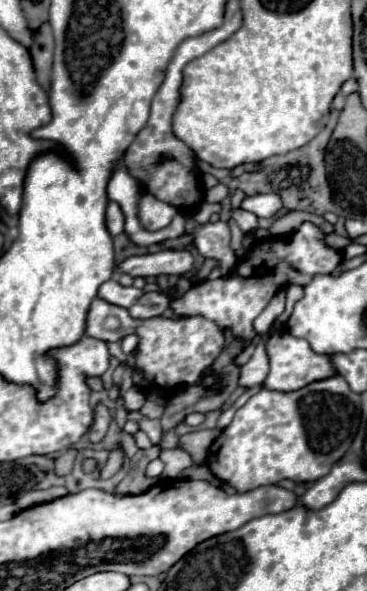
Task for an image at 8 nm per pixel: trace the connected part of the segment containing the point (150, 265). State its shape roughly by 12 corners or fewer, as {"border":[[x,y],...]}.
{"border":[[187,250],[129,256],[119,274],[133,278],[193,270]]}

